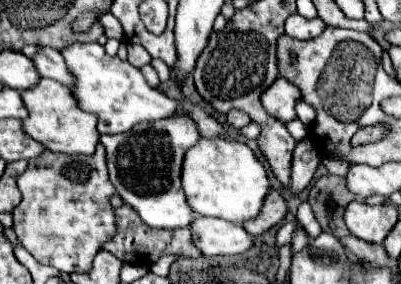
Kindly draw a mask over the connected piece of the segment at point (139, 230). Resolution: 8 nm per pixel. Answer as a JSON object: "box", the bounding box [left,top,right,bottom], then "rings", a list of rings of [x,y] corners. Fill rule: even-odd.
{"box":[102,204,200,266],"rings":[[[122,204],[120,208],[116,208],[114,216],[116,216],[116,234],[108,242],[102,244],[102,250],[112,252],[122,262],[152,266],[162,256],[180,256],[180,258],[198,258],[200,256],[200,250],[194,248],[194,244],[190,242],[190,238],[192,238],[190,228],[178,228],[178,230],[150,228],[126,204]]]}

